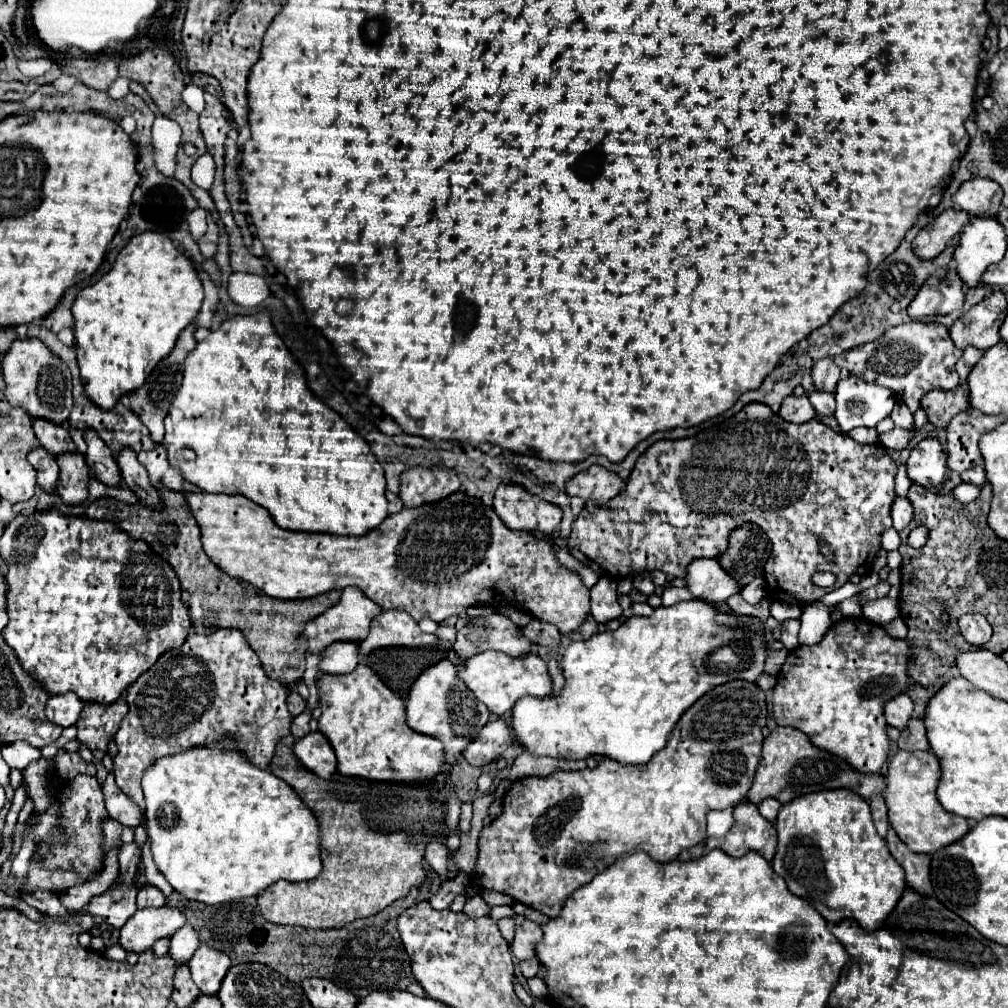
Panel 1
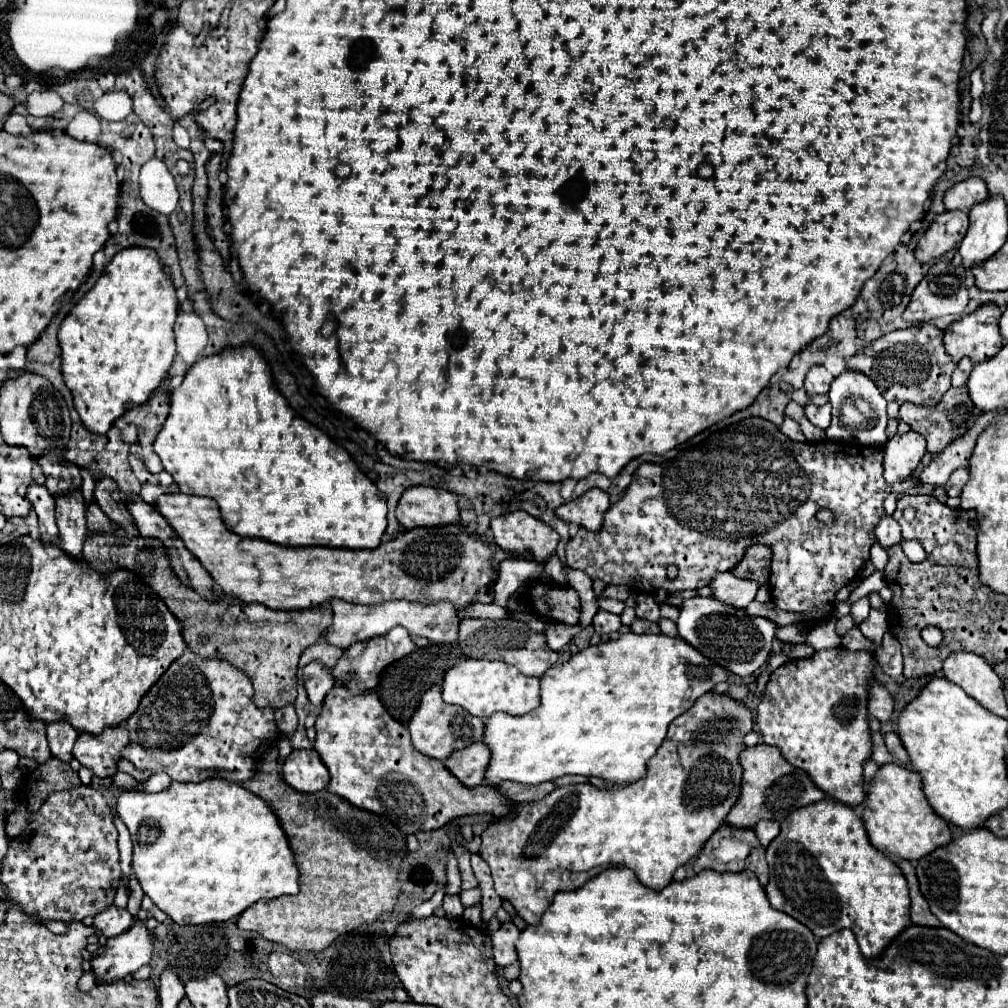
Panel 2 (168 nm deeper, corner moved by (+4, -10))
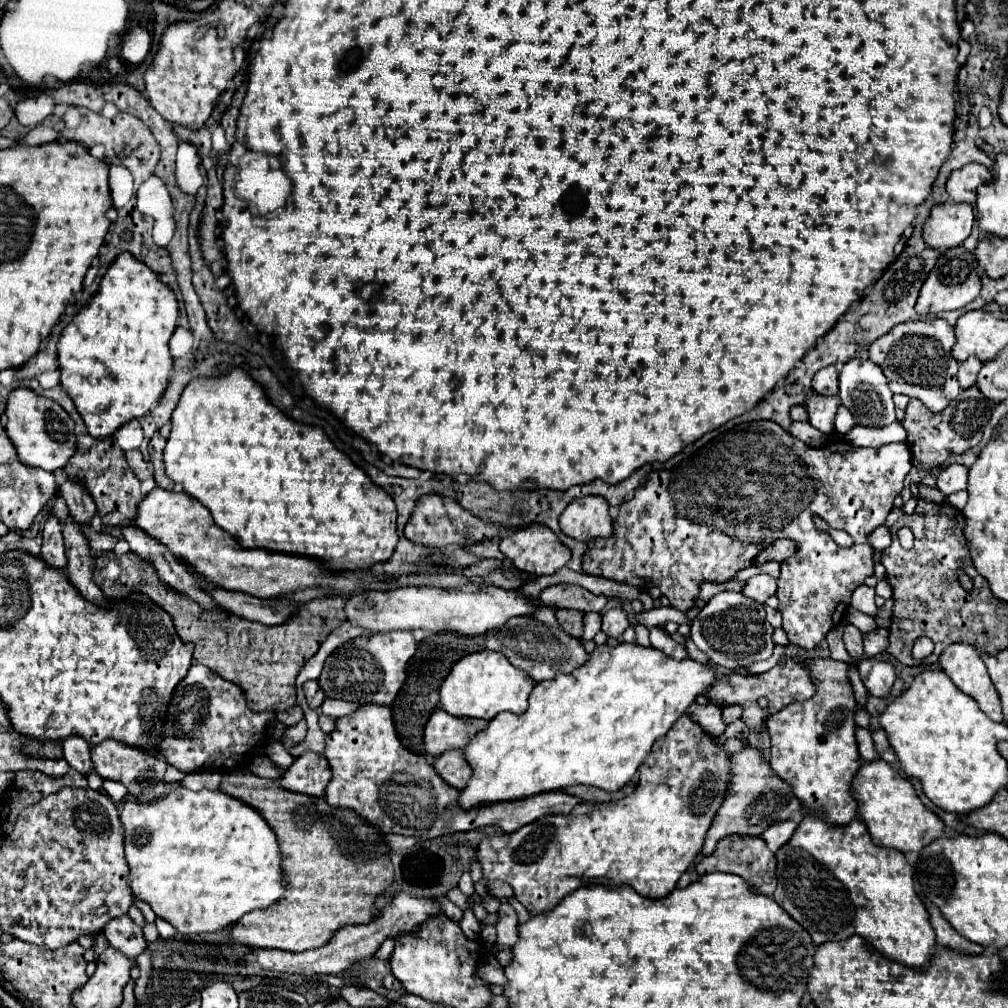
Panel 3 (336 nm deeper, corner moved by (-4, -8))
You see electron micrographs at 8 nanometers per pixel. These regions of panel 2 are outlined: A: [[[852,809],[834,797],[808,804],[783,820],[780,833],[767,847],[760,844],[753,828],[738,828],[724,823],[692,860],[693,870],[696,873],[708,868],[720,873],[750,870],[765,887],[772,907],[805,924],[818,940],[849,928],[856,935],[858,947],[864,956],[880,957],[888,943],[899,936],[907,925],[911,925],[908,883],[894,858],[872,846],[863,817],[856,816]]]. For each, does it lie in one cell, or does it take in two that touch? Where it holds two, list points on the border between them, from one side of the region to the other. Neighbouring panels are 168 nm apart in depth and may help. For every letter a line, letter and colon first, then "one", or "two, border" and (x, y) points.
A: two, border (765, 847), (764, 859), (768, 869), (768, 880), (765, 886)

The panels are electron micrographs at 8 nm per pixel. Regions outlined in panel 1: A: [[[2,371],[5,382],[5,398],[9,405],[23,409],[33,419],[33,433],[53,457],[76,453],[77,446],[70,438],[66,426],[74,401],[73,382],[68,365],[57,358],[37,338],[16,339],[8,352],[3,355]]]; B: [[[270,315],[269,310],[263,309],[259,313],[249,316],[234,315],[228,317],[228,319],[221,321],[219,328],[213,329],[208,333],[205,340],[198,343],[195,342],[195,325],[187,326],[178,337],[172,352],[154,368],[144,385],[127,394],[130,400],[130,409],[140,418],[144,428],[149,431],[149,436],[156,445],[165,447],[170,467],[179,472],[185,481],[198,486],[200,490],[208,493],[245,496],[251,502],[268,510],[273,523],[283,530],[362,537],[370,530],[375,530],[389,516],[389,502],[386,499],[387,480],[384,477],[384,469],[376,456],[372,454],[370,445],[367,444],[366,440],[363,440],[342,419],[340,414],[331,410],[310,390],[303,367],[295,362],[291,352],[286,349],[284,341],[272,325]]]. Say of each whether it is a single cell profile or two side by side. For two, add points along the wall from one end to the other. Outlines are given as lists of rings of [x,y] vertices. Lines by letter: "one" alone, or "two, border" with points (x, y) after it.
A: two, border (34, 420), (47, 420), (53, 424), (65, 425)
B: two, border (197, 343), (185, 357), (179, 385), (163, 418), (163, 444)

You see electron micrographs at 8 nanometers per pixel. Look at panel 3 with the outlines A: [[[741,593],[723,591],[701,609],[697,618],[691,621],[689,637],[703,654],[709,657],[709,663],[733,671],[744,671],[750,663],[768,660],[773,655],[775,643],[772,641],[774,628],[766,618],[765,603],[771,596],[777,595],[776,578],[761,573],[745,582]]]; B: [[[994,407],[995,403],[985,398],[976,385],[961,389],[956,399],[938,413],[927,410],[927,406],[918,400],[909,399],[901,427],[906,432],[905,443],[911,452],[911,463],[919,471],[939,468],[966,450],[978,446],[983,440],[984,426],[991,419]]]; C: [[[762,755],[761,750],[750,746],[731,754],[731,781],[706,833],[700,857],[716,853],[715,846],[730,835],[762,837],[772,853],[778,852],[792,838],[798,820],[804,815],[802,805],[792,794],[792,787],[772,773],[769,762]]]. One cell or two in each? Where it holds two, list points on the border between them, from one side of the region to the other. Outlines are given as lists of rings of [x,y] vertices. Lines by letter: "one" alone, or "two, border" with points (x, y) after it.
A: two, border (741, 593), (754, 598), (764, 605)
B: one
C: two, border (797, 820), (791, 818), (776, 821), (761, 836)

